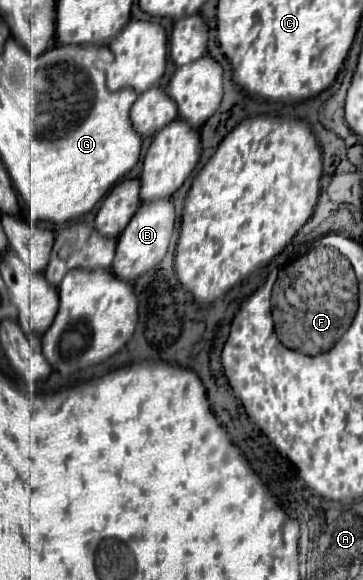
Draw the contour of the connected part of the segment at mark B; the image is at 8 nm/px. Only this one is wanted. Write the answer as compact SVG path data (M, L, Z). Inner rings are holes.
M165 198L165 200L153 200L149 204L141 204L137 214L131 218L131 222L127 224L127 228L121 232L117 240L117 252L111 266L113 276L125 282L135 282L139 276L155 268L167 254L171 234L173 234L173 224L175 224L175 208L171 200Z

